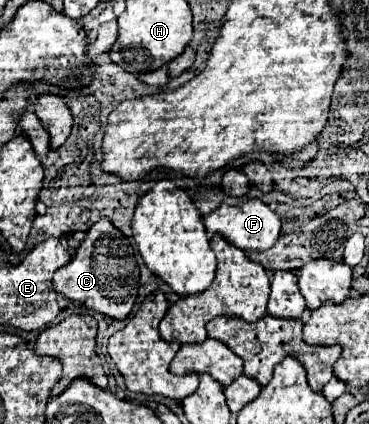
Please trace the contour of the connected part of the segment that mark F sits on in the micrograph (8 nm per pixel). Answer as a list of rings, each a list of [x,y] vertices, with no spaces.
[[[253,198],[241,206],[229,206],[221,204],[217,210],[213,210],[209,216],[205,216],[205,228],[209,232],[223,234],[233,246],[241,250],[267,250],[275,244],[275,240],[281,234],[281,220],[279,216],[261,200]]]

